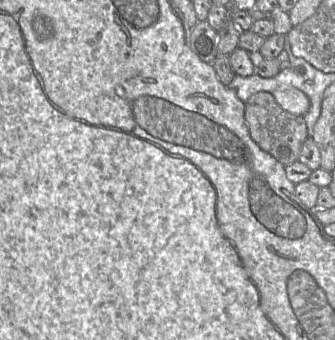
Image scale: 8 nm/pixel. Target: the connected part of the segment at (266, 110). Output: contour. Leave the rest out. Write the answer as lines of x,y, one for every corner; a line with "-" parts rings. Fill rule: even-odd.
264,91
253,94
245,102
244,116
251,138
263,151
272,155
284,166
299,161
302,145
310,138
303,116
285,111
276,102
272,93

